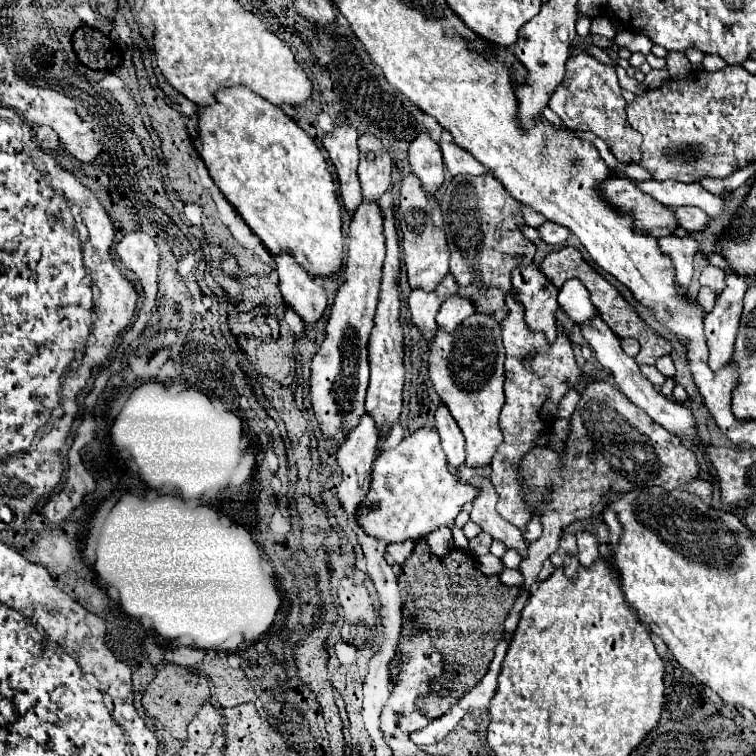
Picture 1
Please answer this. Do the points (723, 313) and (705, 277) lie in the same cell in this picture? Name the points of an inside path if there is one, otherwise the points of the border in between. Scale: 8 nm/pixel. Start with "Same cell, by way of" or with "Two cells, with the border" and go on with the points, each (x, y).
Two cells, with the border (708, 265), (721, 268), (726, 275), (726, 287), (724, 288), (724, 291), (717, 297)

